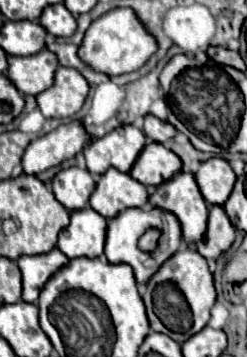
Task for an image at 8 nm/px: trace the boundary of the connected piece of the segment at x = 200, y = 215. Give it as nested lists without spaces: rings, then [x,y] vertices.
[[[178,171],[168,181],[156,185],[156,191],[150,195],[150,205],[166,209],[180,219],[186,243],[200,241],[204,237],[208,203],[204,201],[192,173]]]

